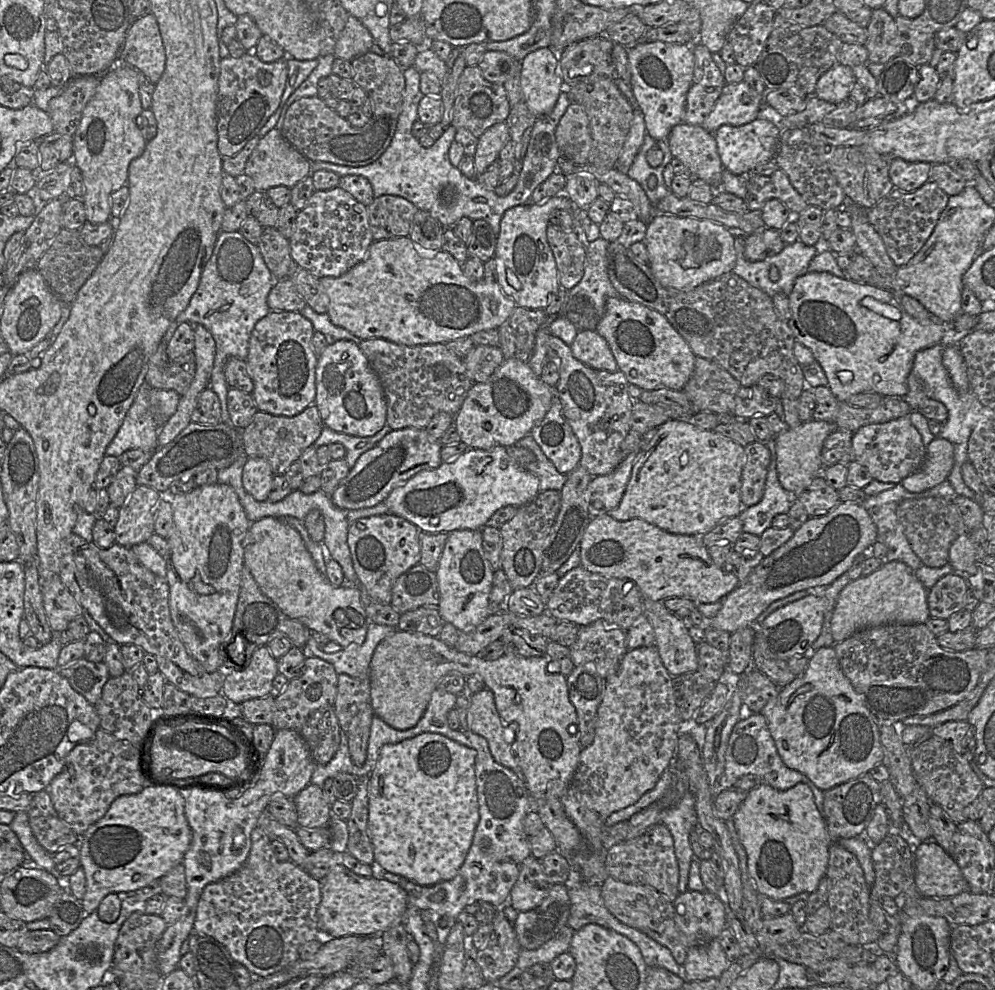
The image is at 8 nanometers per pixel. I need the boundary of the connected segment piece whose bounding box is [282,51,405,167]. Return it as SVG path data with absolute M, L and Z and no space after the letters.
M370 51L354 58L351 63L354 83L363 88L374 102L374 112L364 126L352 126L347 118L328 107L319 96L299 98L286 113L282 135L310 161L365 166L376 161L386 151L395 134L404 98L404 69L391 56L379 56Z

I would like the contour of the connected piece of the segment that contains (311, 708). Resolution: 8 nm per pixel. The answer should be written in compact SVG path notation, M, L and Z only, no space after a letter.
M308 657L300 676L290 680L283 692L275 697L275 712L271 726L274 730L288 729L299 732L309 716L323 708L333 706L337 696L338 674L325 660Z

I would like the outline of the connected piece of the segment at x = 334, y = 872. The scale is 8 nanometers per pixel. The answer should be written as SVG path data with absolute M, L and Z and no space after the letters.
M343 863L335 865L321 881L322 899L317 909L318 928L329 938L345 936L381 935L385 930L402 923L407 909L407 893L396 883L375 874L373 877L359 876L346 868Z

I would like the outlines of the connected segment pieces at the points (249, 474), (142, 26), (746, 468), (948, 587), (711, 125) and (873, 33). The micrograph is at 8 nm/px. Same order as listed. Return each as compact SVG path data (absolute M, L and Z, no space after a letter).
M249 457L242 471L242 484L256 501L268 500L274 473L270 463L261 457Z
M152 13L132 21L118 61L140 71L153 84L159 81L165 69L166 55L159 26Z
M756 440L744 447L741 501L743 507L757 504L763 497L771 455L765 443Z
M952 573L940 578L928 591L930 617L949 619L965 607L967 582L962 574Z
M745 81L736 84L726 83L701 127L715 134L722 125L741 126L750 123L758 118L762 104L763 96Z
M883 7L872 9L866 29L868 37L864 46L869 62L885 64L897 56L895 21Z

